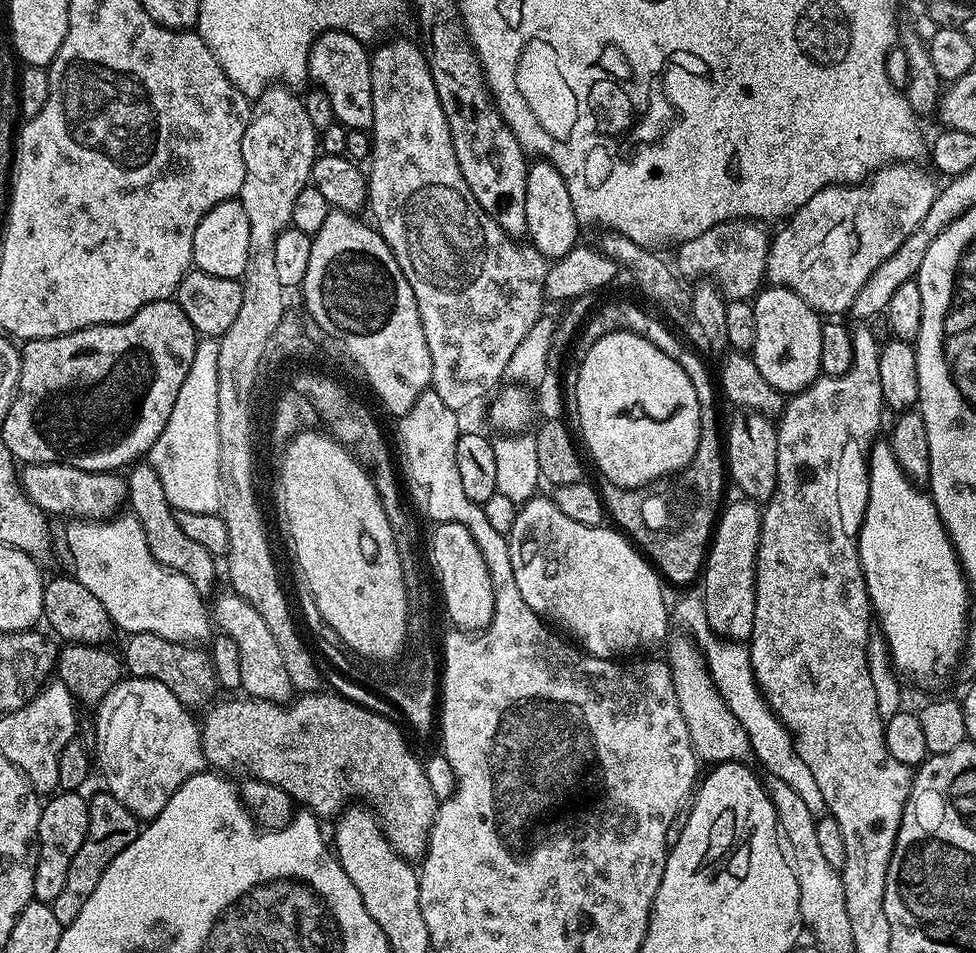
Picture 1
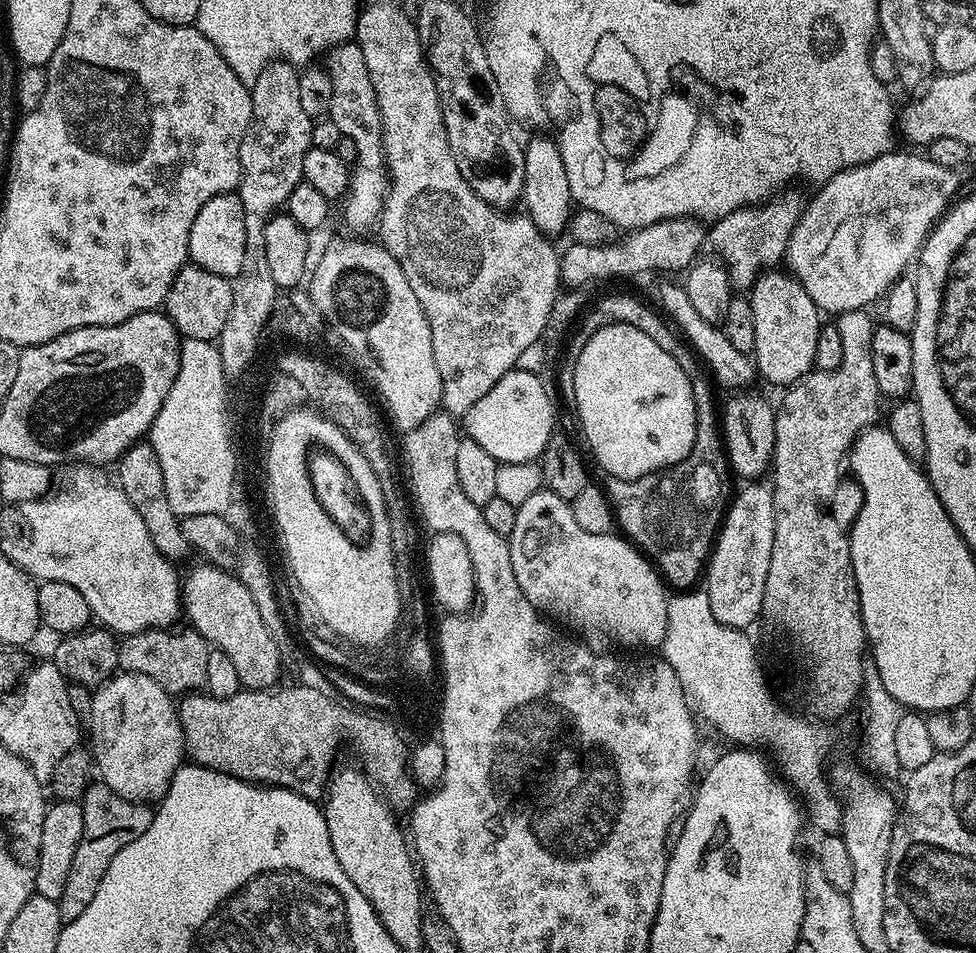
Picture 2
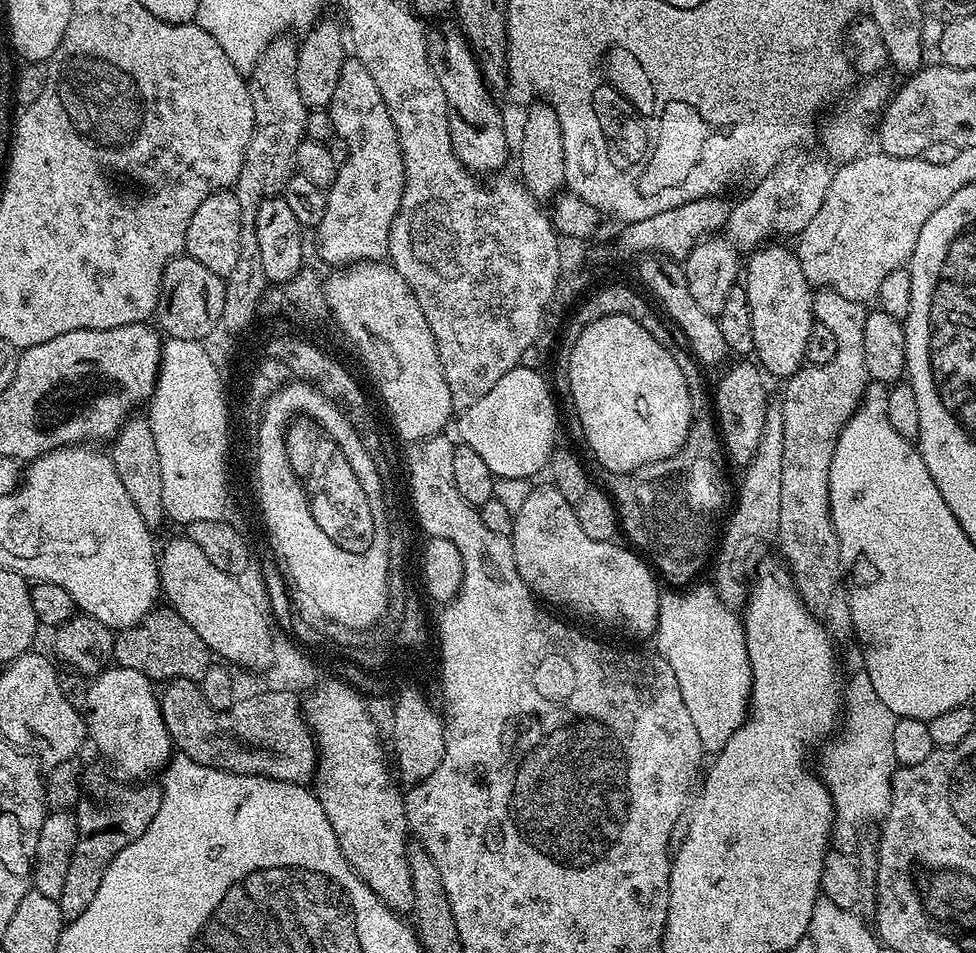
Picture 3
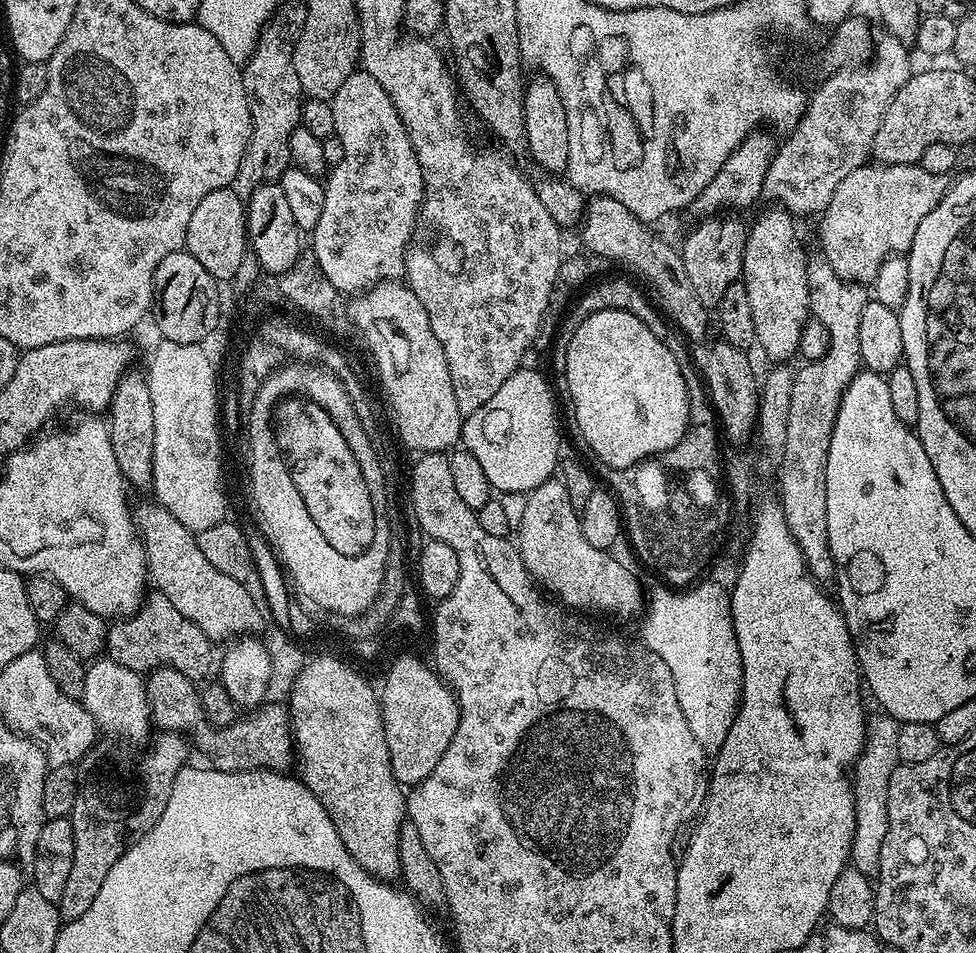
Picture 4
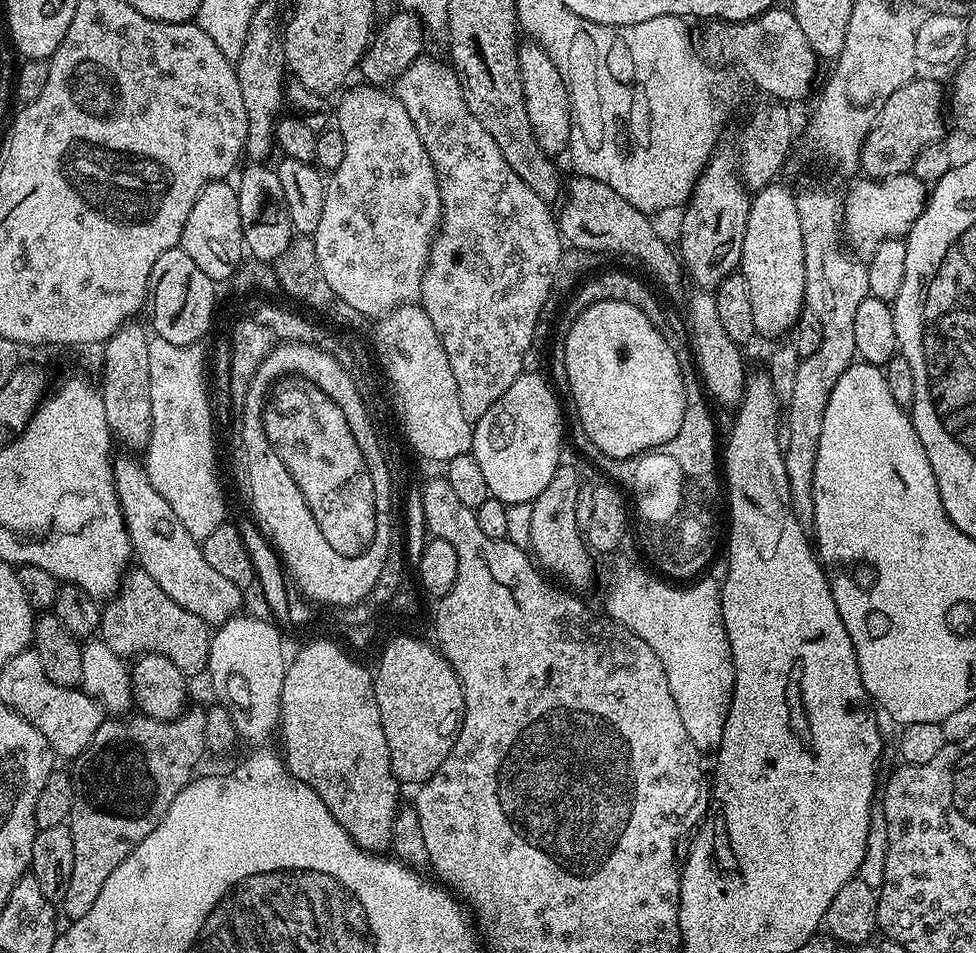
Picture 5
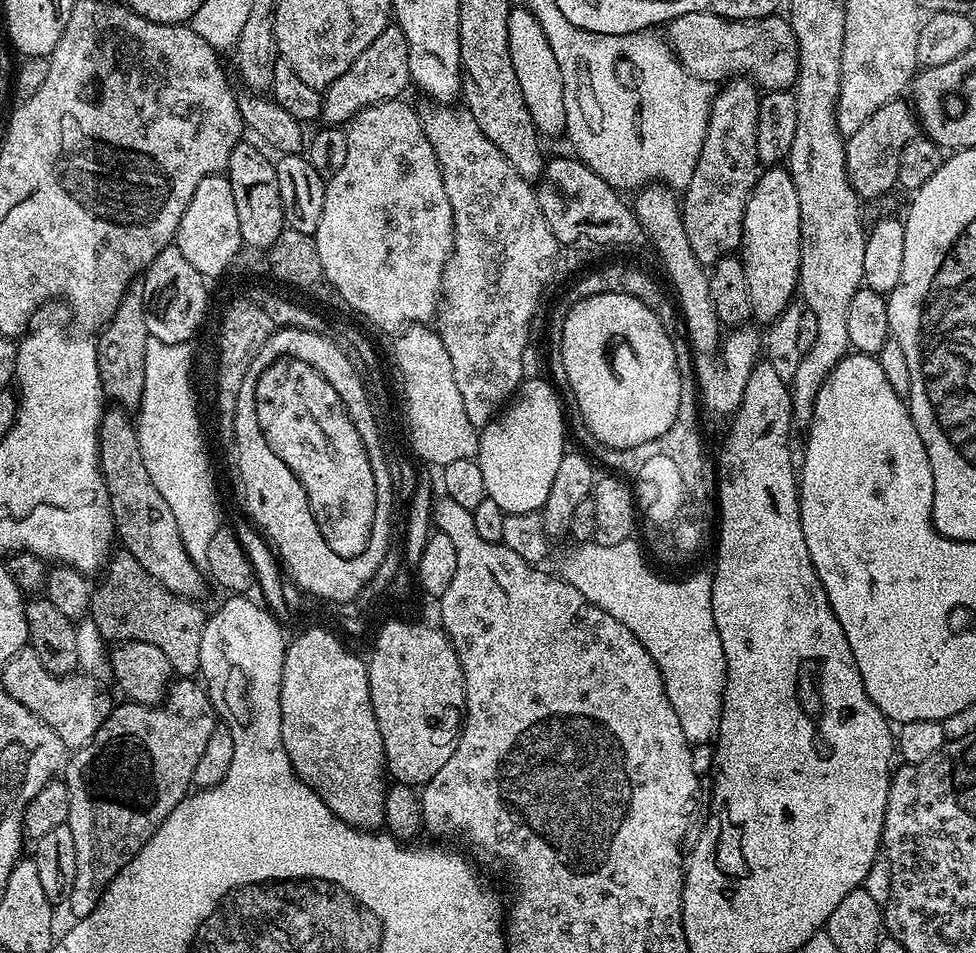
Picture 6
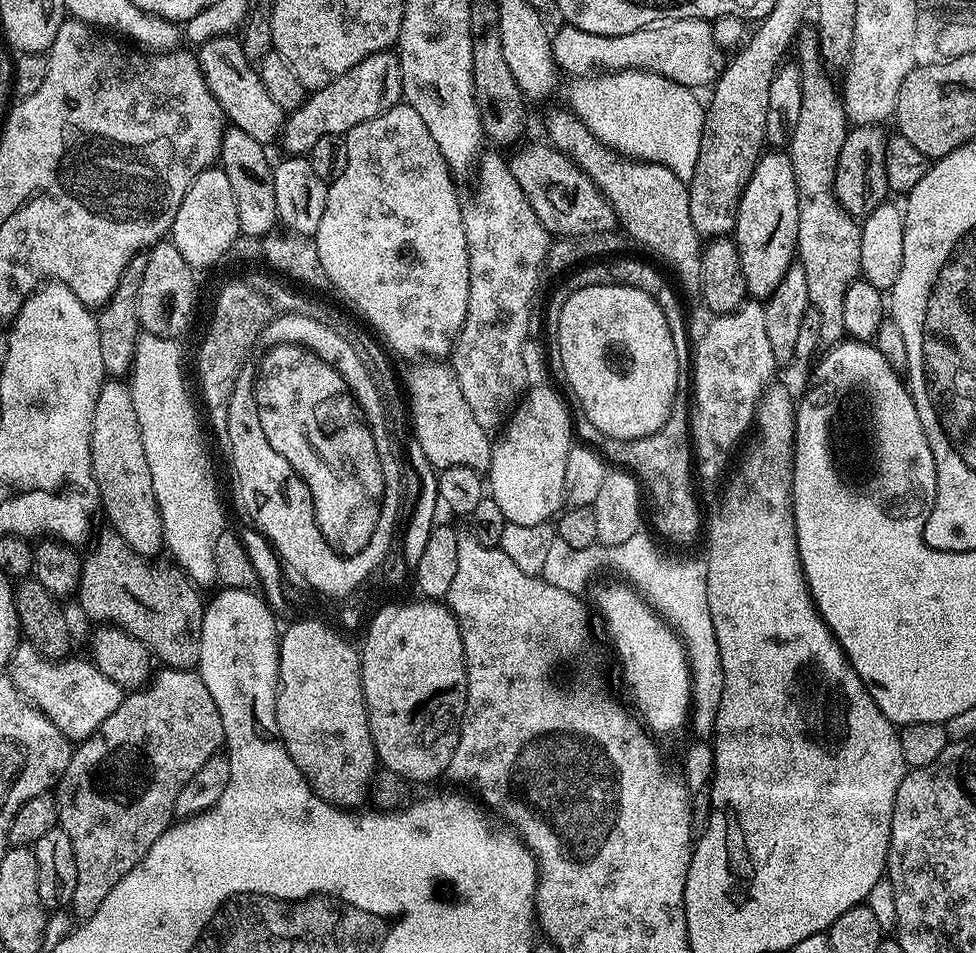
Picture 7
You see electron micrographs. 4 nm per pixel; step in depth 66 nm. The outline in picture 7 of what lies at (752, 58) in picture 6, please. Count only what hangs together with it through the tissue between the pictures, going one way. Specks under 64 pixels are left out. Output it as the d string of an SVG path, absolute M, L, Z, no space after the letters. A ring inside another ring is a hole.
M697 16L660 21L642 30L626 35L599 36L571 26L555 29L552 36L552 53L561 73L588 72L591 68L604 68L608 72L647 70L666 76L693 90L709 87L720 76L726 55L713 36L713 23Z

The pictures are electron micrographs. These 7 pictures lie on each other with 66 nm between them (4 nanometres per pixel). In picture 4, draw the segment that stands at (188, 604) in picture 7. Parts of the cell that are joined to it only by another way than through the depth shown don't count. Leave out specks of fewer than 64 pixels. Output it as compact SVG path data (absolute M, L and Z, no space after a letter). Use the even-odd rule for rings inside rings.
M152 590L144 603L131 616L108 624L107 659L130 670L147 674L154 668L173 668L193 678L204 676L212 664L213 641L209 640L190 618L185 618L166 598L166 594Z

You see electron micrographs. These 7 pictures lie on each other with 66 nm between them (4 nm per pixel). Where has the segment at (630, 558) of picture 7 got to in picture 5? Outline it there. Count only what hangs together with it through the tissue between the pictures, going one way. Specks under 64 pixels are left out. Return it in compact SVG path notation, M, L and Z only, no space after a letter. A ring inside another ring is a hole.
M636 564L613 566L608 576L608 593L604 596L607 619L617 620L626 630L638 634L638 638L658 654L690 742L694 742L701 753L711 753L720 746L736 677L720 609L720 584L700 578L687 586L677 586L648 572Z

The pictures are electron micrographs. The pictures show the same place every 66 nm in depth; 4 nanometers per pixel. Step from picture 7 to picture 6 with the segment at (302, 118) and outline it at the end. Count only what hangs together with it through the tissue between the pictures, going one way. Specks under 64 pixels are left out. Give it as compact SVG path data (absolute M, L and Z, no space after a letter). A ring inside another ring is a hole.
M392 22L351 63L349 70L325 89L321 119L325 119L324 122L330 126L343 125L370 105L401 97L404 88L409 87L410 83L408 44L405 42L405 35L402 34L400 26Z

